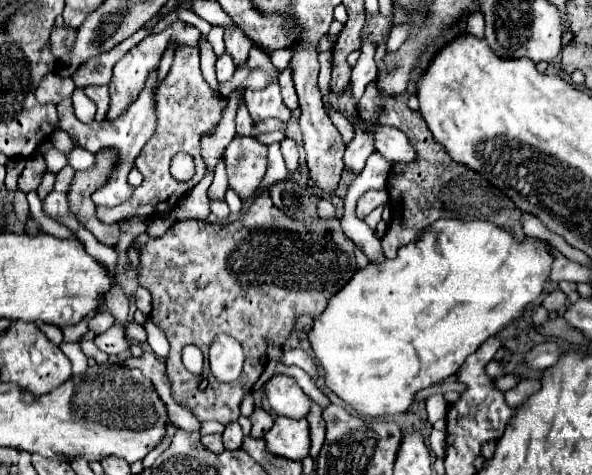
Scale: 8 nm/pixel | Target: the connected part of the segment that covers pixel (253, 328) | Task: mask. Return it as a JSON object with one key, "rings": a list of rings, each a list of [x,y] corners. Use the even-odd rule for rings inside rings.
{"rings":[[[260,192],[250,208],[240,214],[238,220],[228,224],[212,224],[204,220],[178,220],[168,228],[168,232],[160,238],[150,238],[140,248],[140,264],[138,264],[138,282],[148,288],[152,294],[152,322],[166,334],[170,342],[168,352],[168,378],[172,382],[172,396],[176,402],[190,408],[200,422],[218,420],[222,424],[236,422],[240,416],[242,398],[252,392],[252,386],[260,378],[266,360],[266,342],[274,342],[284,346],[290,332],[294,330],[294,322],[300,314],[308,314],[312,318],[320,316],[326,308],[330,296],[334,296],[356,272],[354,244],[340,232],[338,218],[320,220],[318,224],[304,224],[288,218],[280,208],[276,208],[270,200],[270,192]],[[218,334],[234,336],[244,348],[244,370],[234,382],[220,382],[210,372],[208,348]],[[186,344],[194,344],[204,354],[204,372],[208,378],[208,388],[204,392],[198,390],[200,376],[188,372],[182,364],[182,348]]]}

